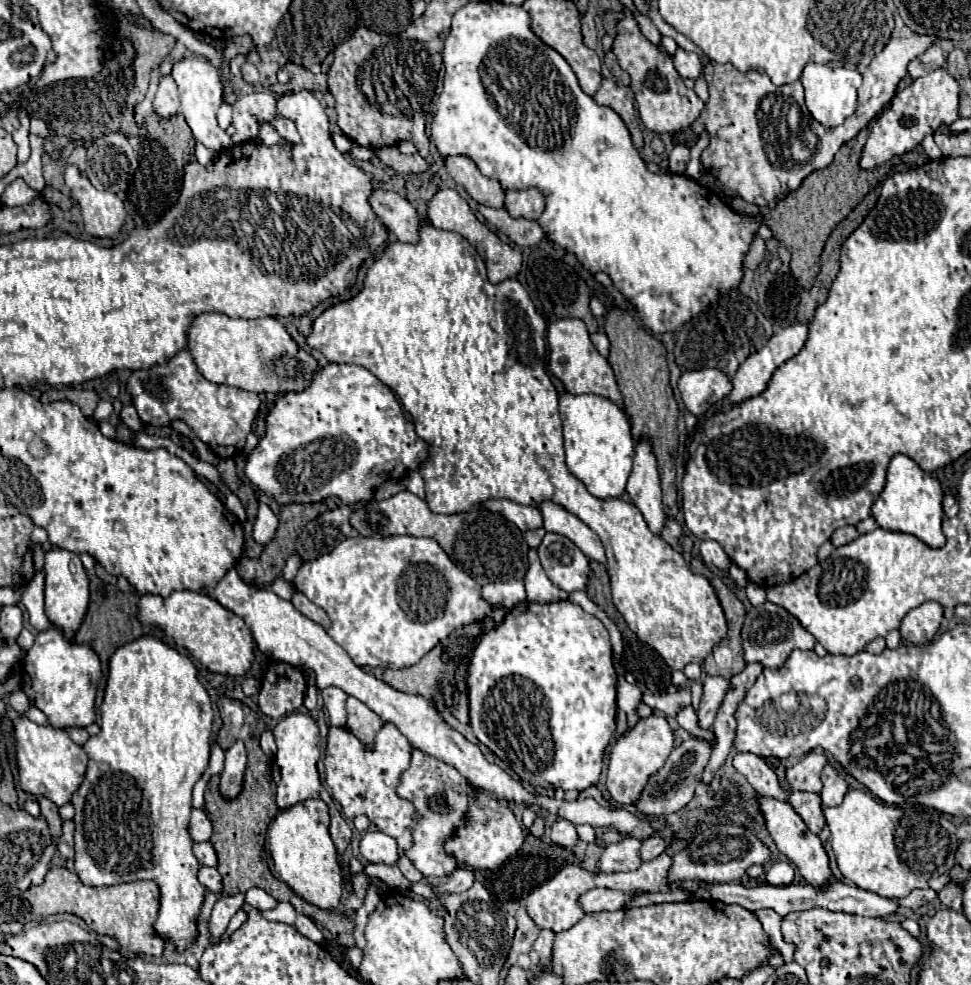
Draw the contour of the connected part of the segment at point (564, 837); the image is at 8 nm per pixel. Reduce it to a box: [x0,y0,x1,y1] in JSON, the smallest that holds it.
[550,819,578,847]

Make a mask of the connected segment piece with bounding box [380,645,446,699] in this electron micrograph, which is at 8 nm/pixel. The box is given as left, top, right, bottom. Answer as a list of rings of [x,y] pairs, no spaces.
[[[434,647],[420,663],[406,669],[384,669],[380,679],[404,693],[420,693],[426,699],[432,699],[438,691],[438,683],[446,675],[446,663],[442,659],[442,647]]]

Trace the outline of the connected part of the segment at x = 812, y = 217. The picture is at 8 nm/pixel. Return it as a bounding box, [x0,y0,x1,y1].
[732,137,878,291]

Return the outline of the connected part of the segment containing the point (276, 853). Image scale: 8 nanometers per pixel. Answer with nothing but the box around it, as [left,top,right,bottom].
[268,799,342,909]

